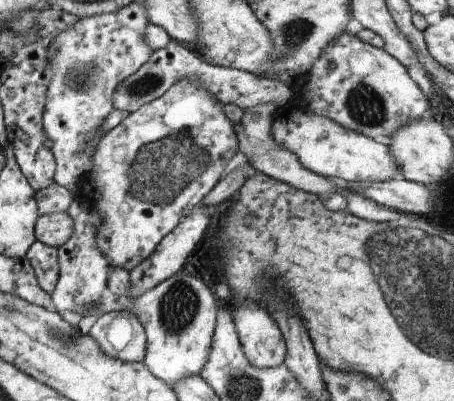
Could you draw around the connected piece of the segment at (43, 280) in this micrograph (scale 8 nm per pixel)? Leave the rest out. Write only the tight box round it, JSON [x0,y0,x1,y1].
[27,240,59,294]

